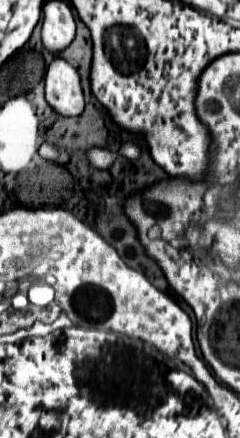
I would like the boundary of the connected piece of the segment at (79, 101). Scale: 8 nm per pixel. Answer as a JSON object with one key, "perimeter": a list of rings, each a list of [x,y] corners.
{"perimeter":[[[55,56],[45,74],[45,100],[61,116],[83,112],[83,88],[79,72],[61,56]]]}

